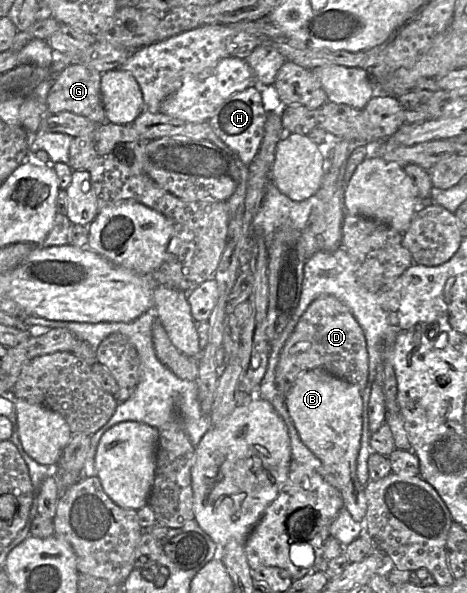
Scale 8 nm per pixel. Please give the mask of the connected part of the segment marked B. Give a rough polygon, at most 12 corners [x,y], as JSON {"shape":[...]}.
{"shape":[[324,369],[285,401],[302,441],[364,522],[360,390]]}

